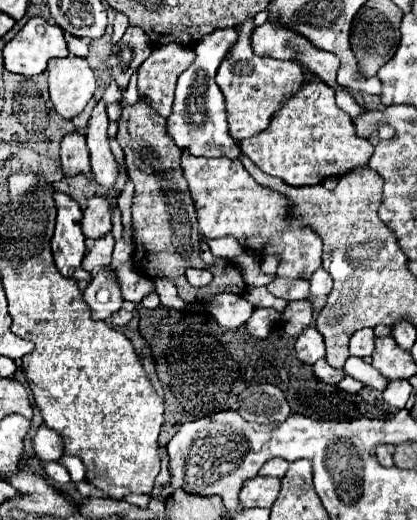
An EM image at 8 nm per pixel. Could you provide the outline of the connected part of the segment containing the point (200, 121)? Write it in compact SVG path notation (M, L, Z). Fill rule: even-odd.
M221 28L221 30L215 30L213 34L201 38L195 44L197 56L195 56L193 64L179 76L173 112L167 118L167 130L179 148L189 148L189 150L193 150L195 156L205 156L205 154L215 156L217 154L215 148L221 148L221 156L227 156L231 160L237 160L243 154L241 144L229 136L223 94L221 94L219 86L215 84L217 68L223 62L223 58L227 56L231 44L235 44L235 40L237 40L235 28ZM205 150L213 150L213 152L205 152Z

